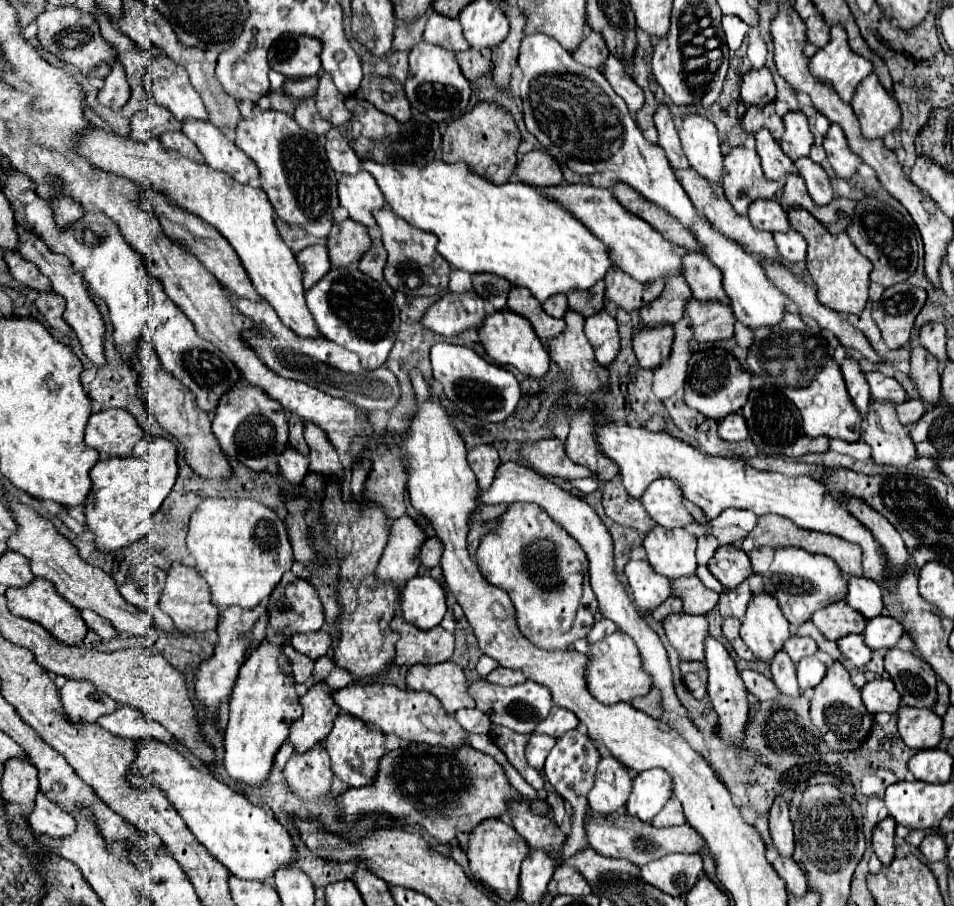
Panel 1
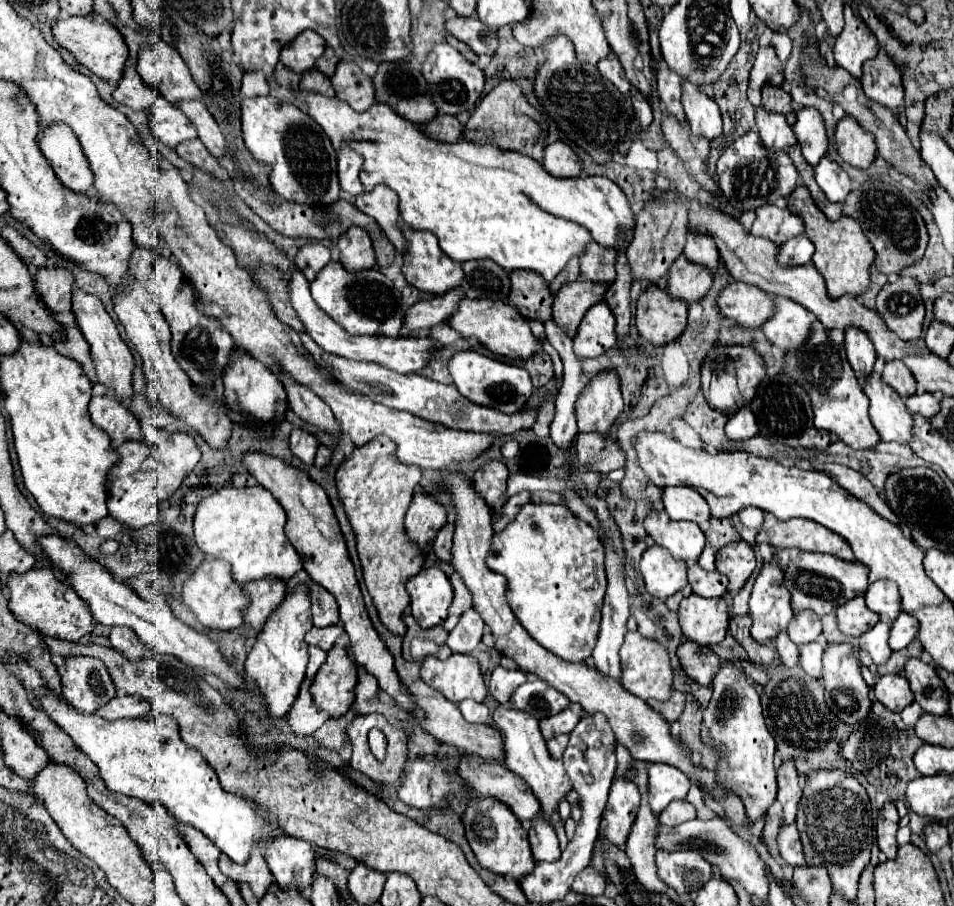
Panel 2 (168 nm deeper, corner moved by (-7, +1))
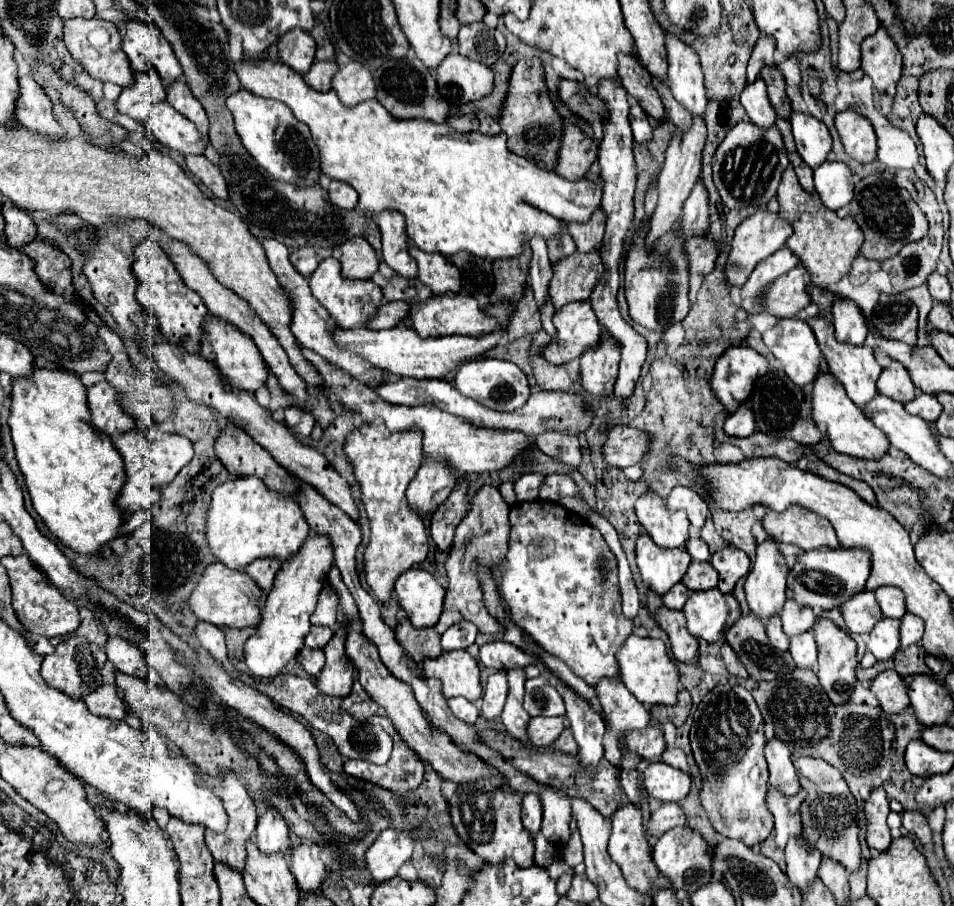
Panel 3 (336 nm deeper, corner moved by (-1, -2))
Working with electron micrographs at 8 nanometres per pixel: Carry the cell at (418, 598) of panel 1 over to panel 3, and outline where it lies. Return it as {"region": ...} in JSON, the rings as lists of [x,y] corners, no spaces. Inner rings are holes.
{"region":[[[410,568],[394,582],[400,608],[416,628],[432,628],[442,614],[444,588],[422,568]]]}

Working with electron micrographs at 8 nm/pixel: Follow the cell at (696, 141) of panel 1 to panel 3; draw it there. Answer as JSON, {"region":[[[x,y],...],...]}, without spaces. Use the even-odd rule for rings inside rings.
{"region":[[[666,32],[666,56],[666,76],[674,98],[680,104],[684,104],[690,110],[690,114],[702,116],[706,110],[706,90],[696,50],[686,46],[674,32]]]}

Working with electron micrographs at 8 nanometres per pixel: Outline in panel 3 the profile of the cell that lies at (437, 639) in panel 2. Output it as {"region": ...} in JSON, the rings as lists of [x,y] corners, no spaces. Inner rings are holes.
{"region":[[[406,618],[396,626],[396,638],[414,662],[422,662],[426,658],[436,658],[442,654],[440,634],[434,628],[418,630]]]}

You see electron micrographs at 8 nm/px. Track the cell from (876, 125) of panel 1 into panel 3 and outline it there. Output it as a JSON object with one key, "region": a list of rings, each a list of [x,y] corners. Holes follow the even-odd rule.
{"region":[[[884,26],[862,40],[862,68],[878,92],[884,92],[890,84],[900,80],[902,54]]]}

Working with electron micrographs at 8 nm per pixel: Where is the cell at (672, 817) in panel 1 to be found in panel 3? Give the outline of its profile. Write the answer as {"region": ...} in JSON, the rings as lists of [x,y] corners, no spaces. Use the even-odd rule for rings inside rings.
{"region":[[[660,804],[648,820],[648,836],[652,836],[656,840],[664,832],[668,832],[676,826],[684,826],[684,824],[686,824],[686,816],[684,816],[680,804]]]}

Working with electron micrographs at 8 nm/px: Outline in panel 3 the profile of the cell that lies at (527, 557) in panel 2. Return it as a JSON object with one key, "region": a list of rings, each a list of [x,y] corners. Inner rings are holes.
{"region":[[[550,500],[516,502],[514,506],[510,506],[510,524],[512,532],[508,554],[504,558],[504,564],[498,566],[498,588],[512,622],[518,624],[526,634],[530,634],[534,642],[540,644],[548,654],[566,662],[570,670],[586,684],[596,686],[602,678],[618,678],[620,666],[616,660],[616,652],[632,634],[634,620],[624,616],[622,612],[616,556],[610,552],[602,534],[576,512]],[[602,558],[606,560],[608,568],[606,580],[602,580],[602,576],[598,574]]]}

